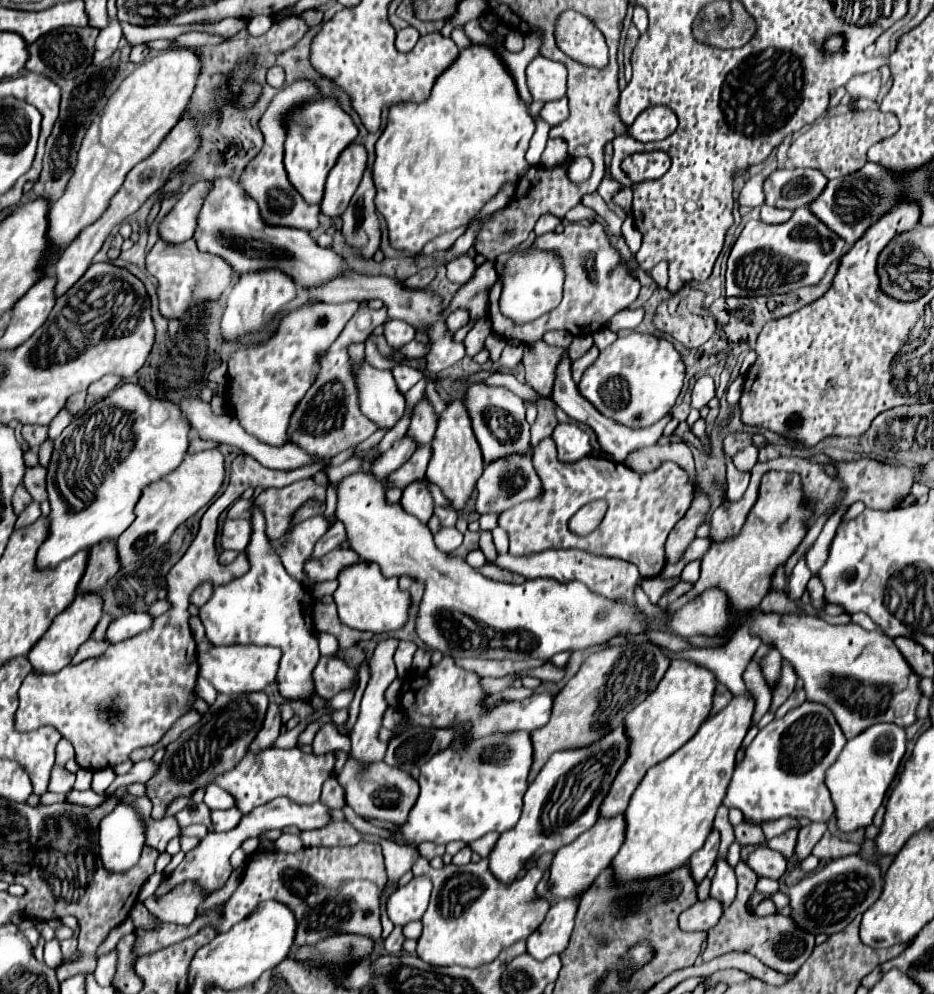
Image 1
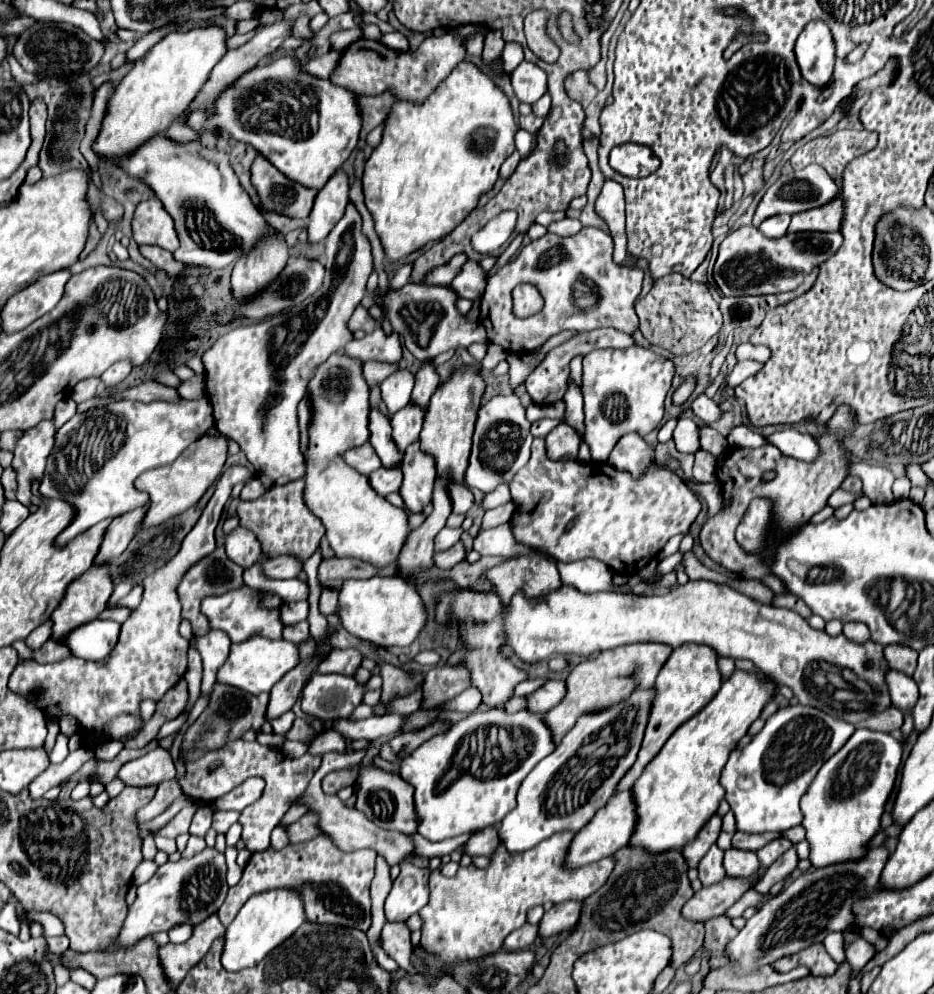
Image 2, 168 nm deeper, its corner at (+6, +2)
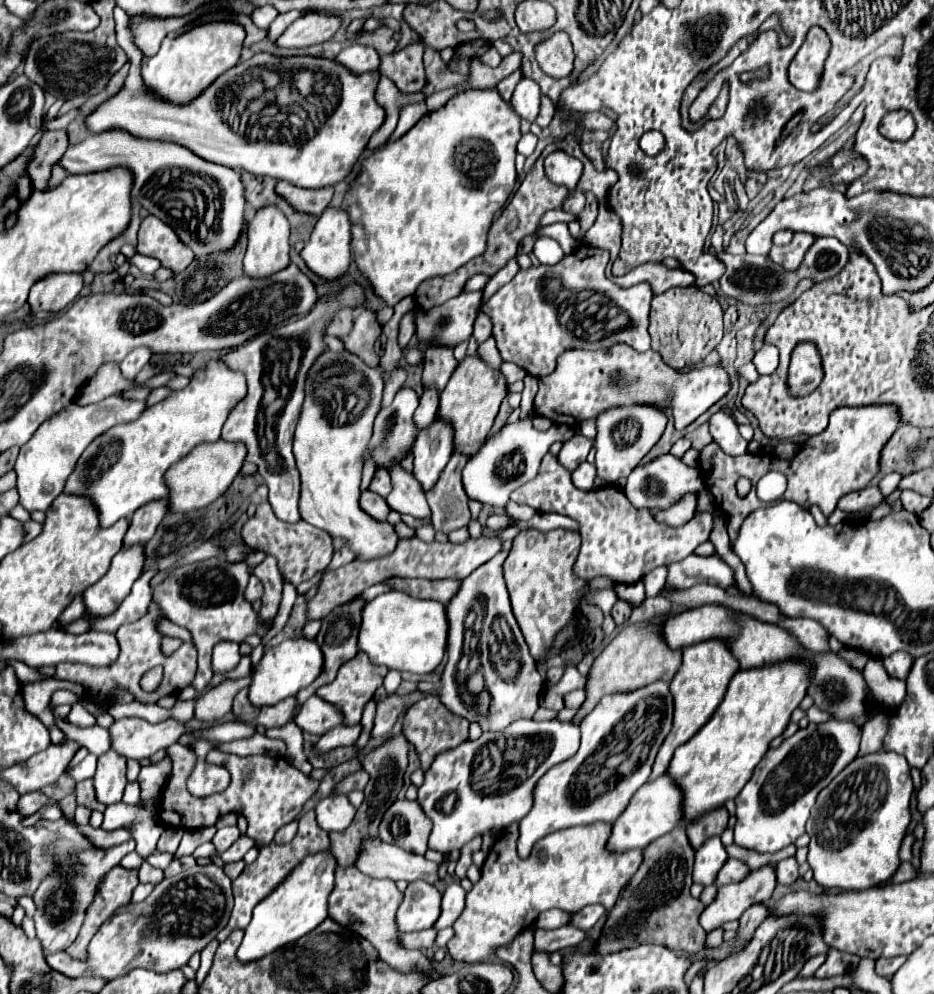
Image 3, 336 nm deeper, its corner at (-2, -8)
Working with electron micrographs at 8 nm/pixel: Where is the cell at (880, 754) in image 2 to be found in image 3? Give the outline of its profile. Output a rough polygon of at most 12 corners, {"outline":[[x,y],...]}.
{"outline":[[903,755],[857,757],[817,795],[807,861],[863,891],[901,863]]}

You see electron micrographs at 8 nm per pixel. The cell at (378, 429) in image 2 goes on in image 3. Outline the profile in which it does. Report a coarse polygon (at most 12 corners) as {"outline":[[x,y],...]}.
{"outline":[[391,467],[387,503],[399,513],[429,517],[429,505],[413,473]]}

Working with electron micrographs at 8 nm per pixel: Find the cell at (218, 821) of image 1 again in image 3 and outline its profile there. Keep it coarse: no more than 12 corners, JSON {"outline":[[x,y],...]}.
{"outline":[[237,825],[217,829],[213,845],[219,853],[231,847],[241,831]]}

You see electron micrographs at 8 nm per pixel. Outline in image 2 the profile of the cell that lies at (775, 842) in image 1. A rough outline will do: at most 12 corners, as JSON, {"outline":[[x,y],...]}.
{"outline":[[785,837],[757,851],[761,867],[767,869],[793,847]]}

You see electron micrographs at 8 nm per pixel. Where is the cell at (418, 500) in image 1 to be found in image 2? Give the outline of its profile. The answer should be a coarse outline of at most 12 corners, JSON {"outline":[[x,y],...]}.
{"outline":[[415,441],[403,457],[407,511],[431,503],[435,459]]}

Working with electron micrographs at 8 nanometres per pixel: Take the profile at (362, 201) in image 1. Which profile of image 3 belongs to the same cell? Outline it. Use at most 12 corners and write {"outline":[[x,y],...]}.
{"outline":[[351,279],[305,317],[223,357],[249,391],[221,439],[247,445],[283,521],[299,521],[293,433],[335,311]]}

